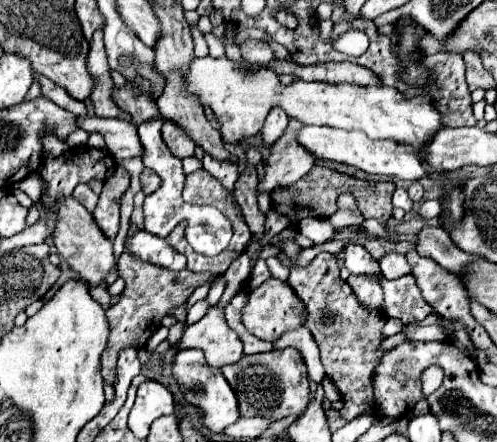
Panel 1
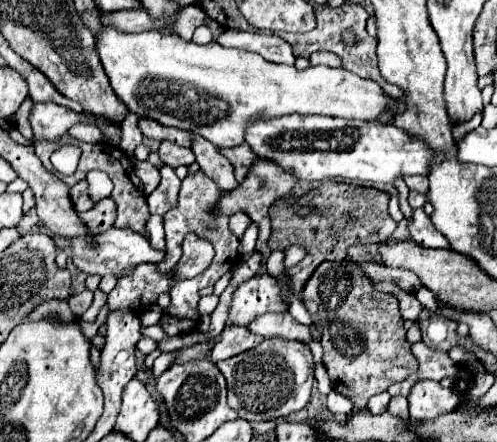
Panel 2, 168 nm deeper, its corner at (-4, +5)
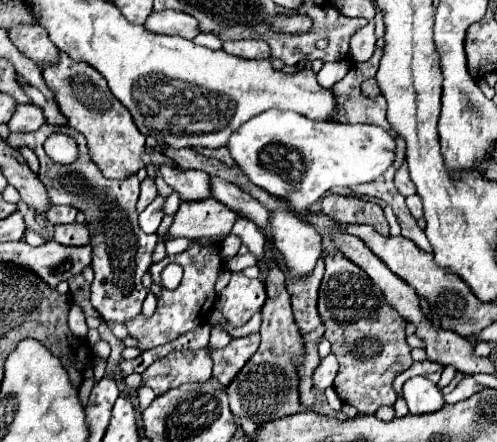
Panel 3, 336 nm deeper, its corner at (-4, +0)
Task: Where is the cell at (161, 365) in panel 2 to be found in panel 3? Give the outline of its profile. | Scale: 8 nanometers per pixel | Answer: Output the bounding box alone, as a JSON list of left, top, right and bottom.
[138,386,155,413]

